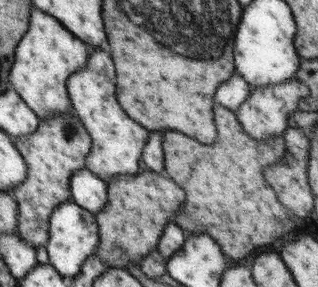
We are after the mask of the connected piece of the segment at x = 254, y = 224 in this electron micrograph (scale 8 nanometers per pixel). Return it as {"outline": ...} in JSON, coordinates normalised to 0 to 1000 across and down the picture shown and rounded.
{"outline":[[[701,369],[676,376],[676,432],[689,432],[689,481],[664,502],[626,502],[569,460],[519,453],[509,533],[525,613],[588,669],[588,711],[575,711],[575,739],[550,753],[557,787],[594,815],[676,822],[676,836],[701,850],[701,878],[752,906],[789,871],[846,857],[858,836],[921,808],[921,794],[896,794],[909,774],[896,725],[821,613],[827,578],[862,578],[890,557],[899,505],[887,470],[824,491],[783,467],[770,474],[733,390]]]}

